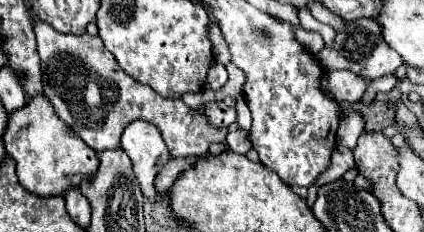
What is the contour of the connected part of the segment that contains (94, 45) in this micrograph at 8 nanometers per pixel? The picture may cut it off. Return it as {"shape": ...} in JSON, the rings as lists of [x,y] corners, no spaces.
{"shape":[[[45,22],[35,24],[37,50],[41,56],[45,96],[53,104],[57,116],[71,126],[79,138],[95,152],[117,148],[125,126],[137,118],[155,124],[173,158],[201,156],[209,152],[209,144],[225,142],[227,128],[213,126],[205,114],[191,110],[183,100],[165,100],[145,84],[131,80],[123,68],[105,52],[99,36],[59,34]]]}

